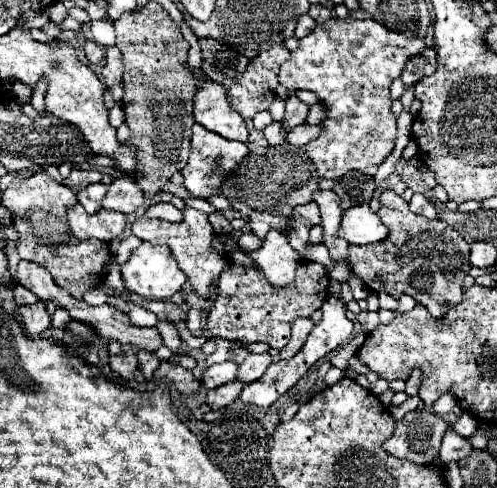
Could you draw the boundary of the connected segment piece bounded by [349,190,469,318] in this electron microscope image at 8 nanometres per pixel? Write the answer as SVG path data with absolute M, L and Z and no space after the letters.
M383 190L379 194L379 202L381 208L377 216L387 226L389 234L377 244L349 248L353 274L359 276L373 292L385 290L393 298L409 294L419 304L427 306L431 316L441 318L461 300L461 284L469 272L469 244L447 222L413 214L407 202L393 190Z

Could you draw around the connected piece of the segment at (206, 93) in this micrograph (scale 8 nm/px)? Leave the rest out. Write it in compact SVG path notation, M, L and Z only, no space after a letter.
M205 82L197 88L193 98L195 122L223 138L247 142L245 120L231 110L227 102L227 90L217 82Z

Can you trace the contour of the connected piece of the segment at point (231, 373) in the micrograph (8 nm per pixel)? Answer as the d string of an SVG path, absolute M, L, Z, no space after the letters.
M227 360L227 362L221 362L221 364L213 364L209 366L205 372L203 372L203 384L205 388L217 388L221 384L227 384L227 382L233 382L237 378L237 364L233 360Z

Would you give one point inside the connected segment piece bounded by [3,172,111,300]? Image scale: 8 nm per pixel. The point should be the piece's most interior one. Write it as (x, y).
(38, 204)

